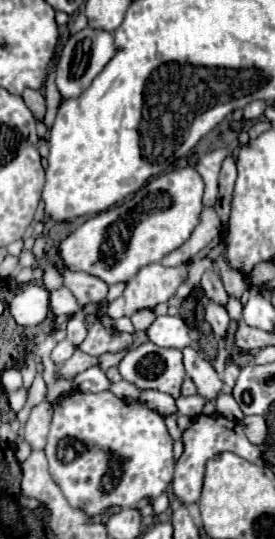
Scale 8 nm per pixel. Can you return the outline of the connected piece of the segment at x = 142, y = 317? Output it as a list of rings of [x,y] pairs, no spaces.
[[[146,310],[146,312],[136,312],[134,316],[132,316],[132,324],[134,324],[134,328],[136,330],[142,330],[142,328],[146,328],[146,324],[148,322],[152,322],[156,316],[152,314],[152,310]]]

